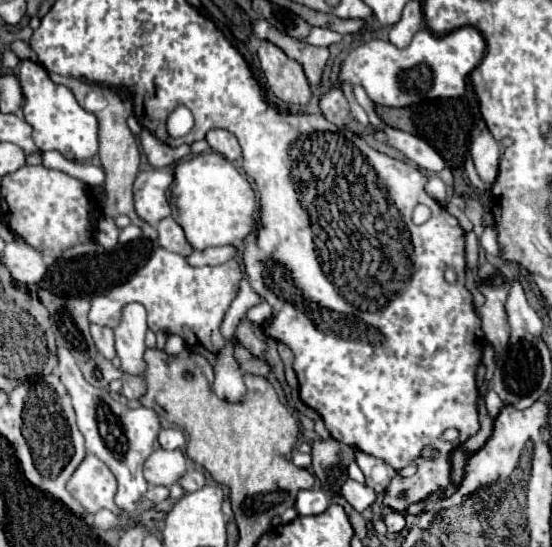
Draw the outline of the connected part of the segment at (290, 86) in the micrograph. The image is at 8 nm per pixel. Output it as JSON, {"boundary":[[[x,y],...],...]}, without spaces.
{"boundary":[[[262,42],[262,46],[258,48],[258,60],[260,70],[266,76],[268,92],[272,92],[278,100],[308,106],[312,90],[298,62],[288,58],[278,46],[270,42]]]}

